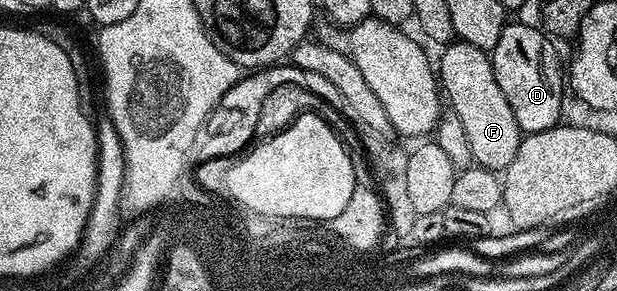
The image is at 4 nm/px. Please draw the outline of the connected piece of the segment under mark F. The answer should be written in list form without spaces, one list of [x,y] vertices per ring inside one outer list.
[[[452,41],[442,48],[443,56],[437,59],[437,78],[442,94],[451,102],[450,110],[461,121],[465,137],[469,137],[471,158],[476,164],[496,173],[506,171],[509,161],[517,157],[521,132],[497,77],[493,77],[488,52],[462,41]]]

